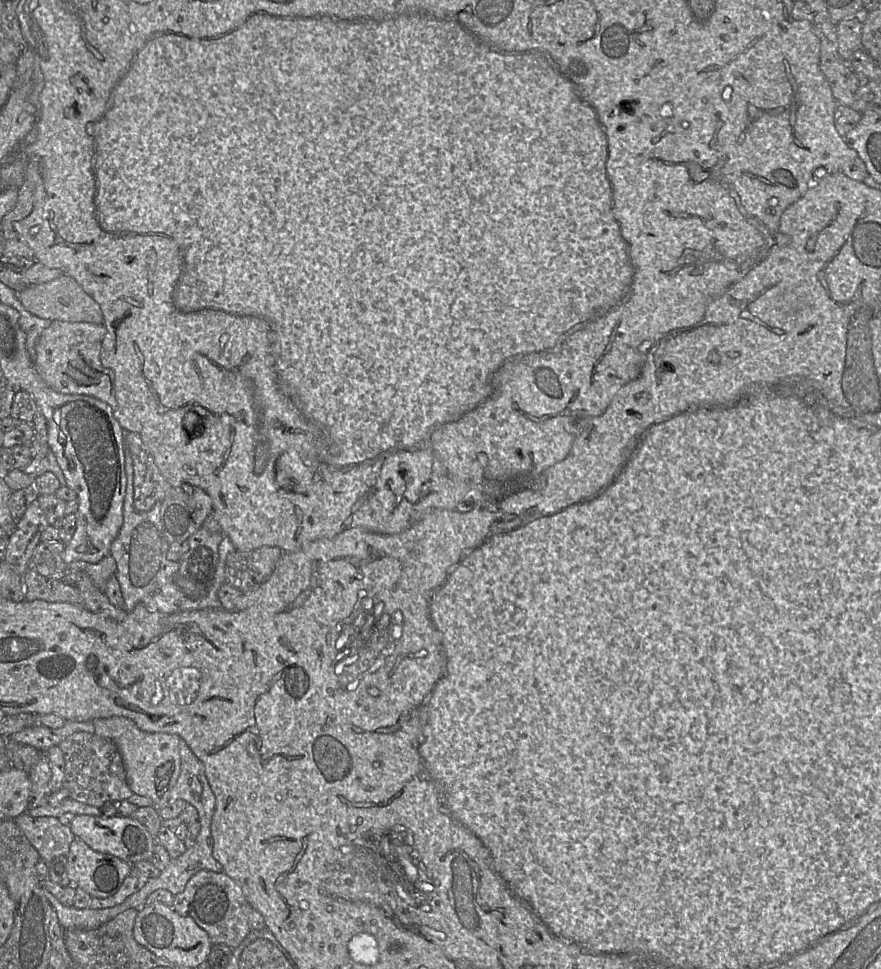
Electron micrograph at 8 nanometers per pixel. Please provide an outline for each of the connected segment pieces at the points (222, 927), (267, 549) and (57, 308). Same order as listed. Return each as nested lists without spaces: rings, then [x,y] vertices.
[[[200,870],[189,879],[181,893],[173,896],[171,907],[177,914],[191,917],[205,930],[212,944],[226,944],[235,948],[251,930],[248,905],[241,887],[223,871]]]
[[[265,545],[246,551],[233,549],[225,560],[226,582],[242,594],[252,592],[272,574],[281,556],[282,551],[276,546]]]
[[[62,274],[52,281],[30,285],[16,293],[24,308],[39,318],[51,321],[103,323],[103,314],[99,304],[69,275]]]

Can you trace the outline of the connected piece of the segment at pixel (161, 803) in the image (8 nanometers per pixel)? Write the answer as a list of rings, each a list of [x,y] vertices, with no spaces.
[[[121,716],[94,719],[94,733],[112,740],[125,766],[127,784],[133,793],[149,797],[159,811],[169,803],[169,792],[180,774],[179,742],[181,737],[163,732],[145,732],[130,719]]]

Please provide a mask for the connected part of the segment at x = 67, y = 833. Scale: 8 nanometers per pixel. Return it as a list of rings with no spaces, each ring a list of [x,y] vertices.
[[[27,812],[15,817],[14,822],[39,853],[47,867],[58,856],[67,856],[75,835],[57,817],[32,817]]]

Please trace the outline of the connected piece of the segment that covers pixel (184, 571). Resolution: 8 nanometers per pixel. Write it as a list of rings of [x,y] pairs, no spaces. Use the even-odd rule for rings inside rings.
[[[201,527],[188,538],[189,550],[178,560],[180,568],[176,575],[176,584],[187,597],[196,599],[208,592],[219,560],[219,545],[224,536],[223,532],[211,532]]]

